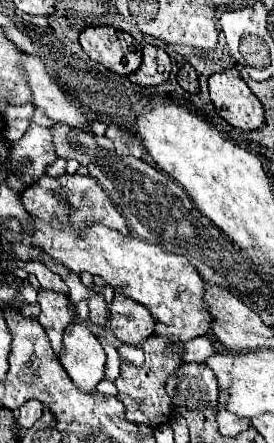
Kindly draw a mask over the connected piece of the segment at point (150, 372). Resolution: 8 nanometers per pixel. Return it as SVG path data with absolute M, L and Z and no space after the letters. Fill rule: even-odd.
M151 335L147 341L145 341L145 363L141 367L137 365L131 365L129 361L121 361L121 373L119 377L115 379L115 385L117 385L117 397L121 399L121 403L125 405L125 419L135 423L135 425L149 425L149 427L157 427L157 425L163 425L171 419L171 399L165 391L165 383L167 379L183 365L183 343L177 341L177 339L163 339L161 335Z

